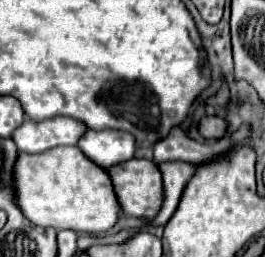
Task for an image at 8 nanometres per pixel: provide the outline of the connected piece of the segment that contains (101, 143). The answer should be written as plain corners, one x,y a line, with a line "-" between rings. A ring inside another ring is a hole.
87,131
81,141
79,149
95,161
99,167
113,167
117,163
129,161
135,157
137,141
129,133
121,131

